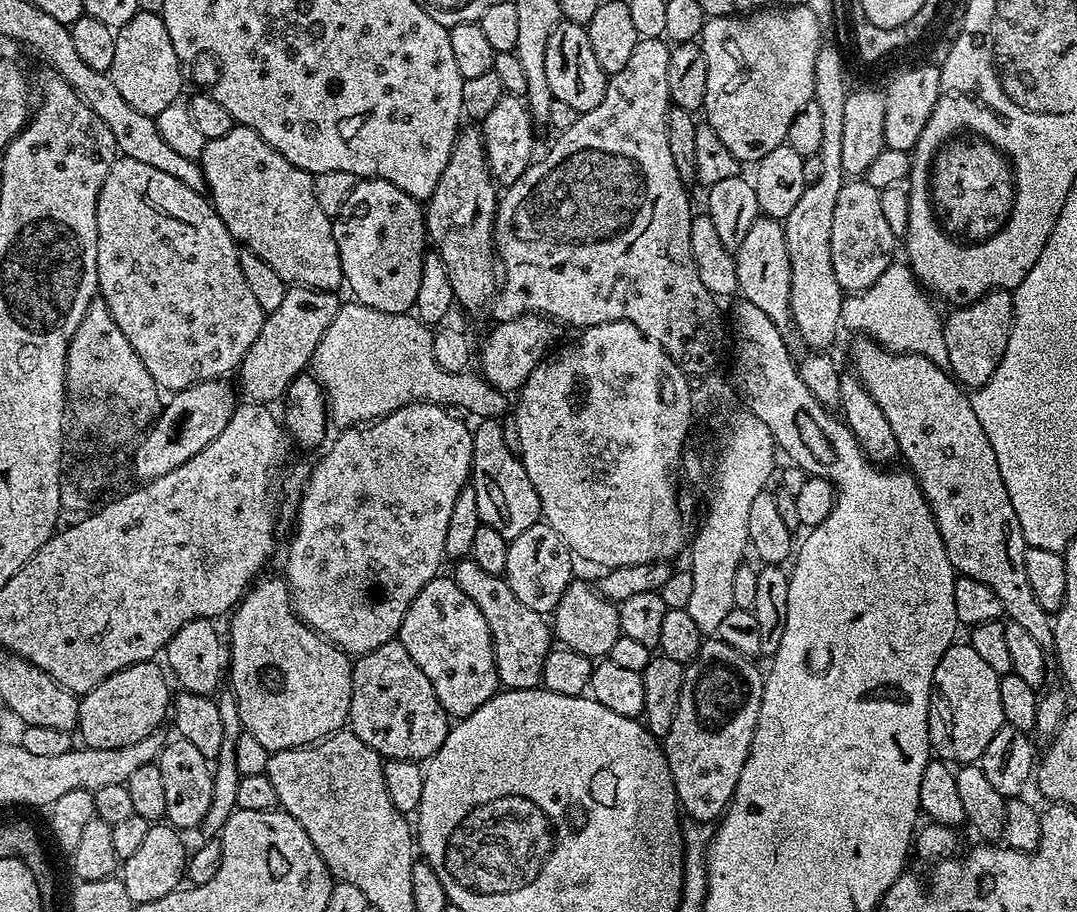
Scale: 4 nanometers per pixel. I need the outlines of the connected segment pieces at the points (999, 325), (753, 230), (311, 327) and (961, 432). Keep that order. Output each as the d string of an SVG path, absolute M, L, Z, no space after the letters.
M997 290L988 292L972 304L965 304L952 310L943 321L944 341L951 375L965 389L978 390L998 370L1002 354L1006 354L1006 342L1012 333L1012 292Z
M761 215L750 226L742 246L734 253L736 269L738 270L739 291L743 299L754 302L770 317L770 322L782 330L787 329L792 322L790 310L790 254L786 250L784 225L779 220Z
M289 287L282 306L265 315L264 325L254 346L250 346L244 355L244 361L238 369L239 391L243 395L245 392L248 395L245 397L257 404L268 404L276 399L279 401L294 378L311 365L318 342L322 342L330 322L334 322L341 303L341 297L336 297L332 292L322 292L318 288Z
M871 338L857 340L860 341L852 348L853 354L856 355L854 375L860 385L870 394L870 398L874 398L874 402L878 402L878 406L882 406L882 414L886 414L887 420L890 421L890 430L894 430L894 438L900 447L900 456L908 463L905 464L907 469L920 483L920 489L923 490L928 505L932 507L932 513L938 522L938 530L942 534L942 542L946 546L946 554L950 558L952 567L959 575L969 576L978 582L986 582L986 586L990 586L990 590L994 590L994 594L998 594L1004 607L1004 616L1011 623L1024 627L1038 641L1038 646L1042 646L1046 650L1051 649L1054 645L1054 634L1052 633L1054 620L1038 602L1038 598L1034 598L1034 590L1030 590L1030 578L1026 578L1026 545L1022 526L1018 526L1018 514L1014 514L1014 502L1010 502L1010 494L1006 494L1006 482L1002 482L1002 470L998 470L998 458L994 454L994 446L990 446L990 438L986 438L986 430L982 430L982 422L978 422L978 414L974 414L974 406L969 393L945 369L939 368L934 362L930 362L930 358L926 358L922 354L892 352Z

